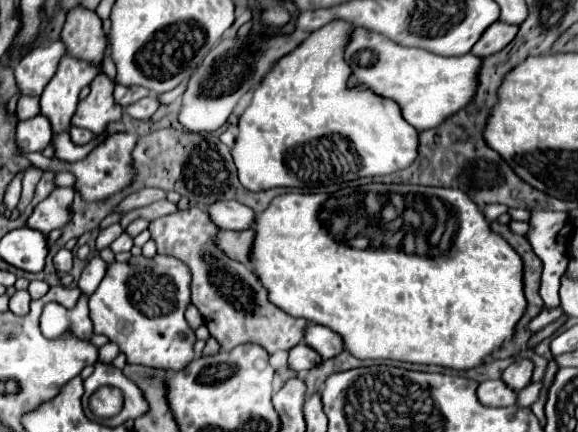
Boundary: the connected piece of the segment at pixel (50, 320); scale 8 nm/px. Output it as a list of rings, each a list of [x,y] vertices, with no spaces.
[[[81,295],[79,303],[73,309],[65,309],[59,303],[49,303],[41,315],[41,331],[45,337],[55,339],[67,331],[75,333],[79,339],[89,339],[93,335],[87,297]]]

